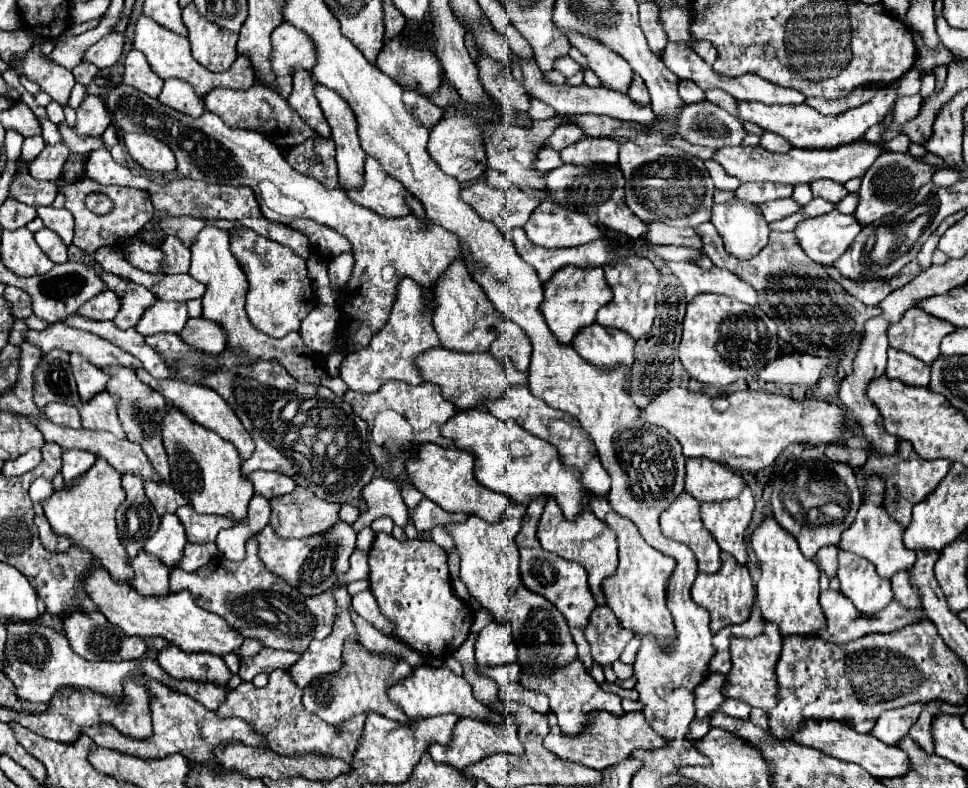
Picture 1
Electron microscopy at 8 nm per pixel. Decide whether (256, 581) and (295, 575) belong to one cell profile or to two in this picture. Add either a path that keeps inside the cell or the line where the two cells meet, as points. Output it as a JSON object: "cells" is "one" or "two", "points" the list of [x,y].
{"cells":"two","points":[[259,553],[260,559],[268,568],[268,571],[282,577],[284,581],[299,589],[300,593],[303,593],[305,596],[315,595]]}

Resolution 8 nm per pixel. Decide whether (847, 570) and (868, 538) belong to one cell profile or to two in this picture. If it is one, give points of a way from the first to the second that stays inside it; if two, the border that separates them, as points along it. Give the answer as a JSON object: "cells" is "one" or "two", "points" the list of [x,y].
{"cells":"two","points":[[839,550],[852,552],[861,558],[867,559],[875,565],[876,571],[881,578],[891,581]]}

